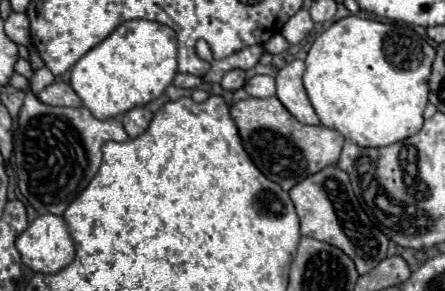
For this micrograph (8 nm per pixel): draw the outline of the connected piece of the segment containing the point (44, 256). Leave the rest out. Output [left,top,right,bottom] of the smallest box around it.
[16,215,74,273]

